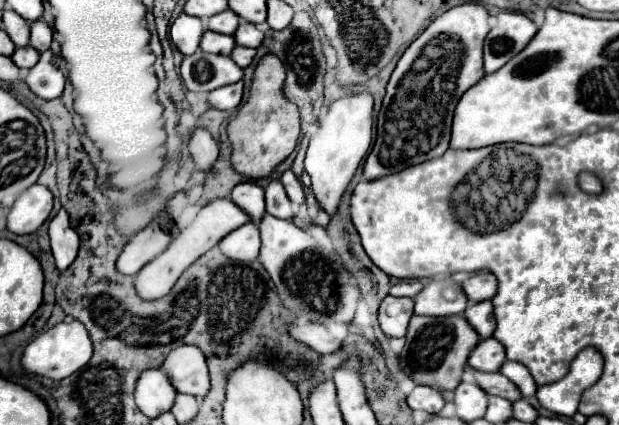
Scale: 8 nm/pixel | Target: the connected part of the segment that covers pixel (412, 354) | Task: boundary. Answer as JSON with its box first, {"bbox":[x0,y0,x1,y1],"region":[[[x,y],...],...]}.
{"bbox":[398,316,480,392],"region":[[[412,316],[406,334],[406,344],[398,356],[398,362],[404,374],[416,380],[418,384],[450,392],[460,384],[466,360],[478,342],[480,336],[476,336],[476,330],[468,324],[468,320],[464,320],[464,316]]]}

